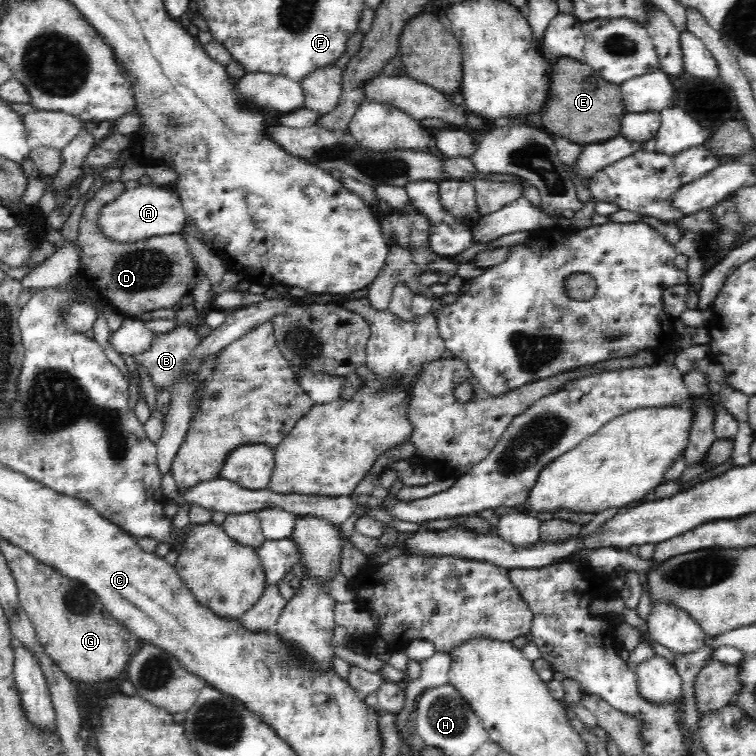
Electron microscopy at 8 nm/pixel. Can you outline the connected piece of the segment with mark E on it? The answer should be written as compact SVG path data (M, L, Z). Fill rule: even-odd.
M558 57L551 64L549 96L541 115L543 129L551 136L562 137L581 148L618 136L625 106L620 85L602 78L591 66L570 57Z

